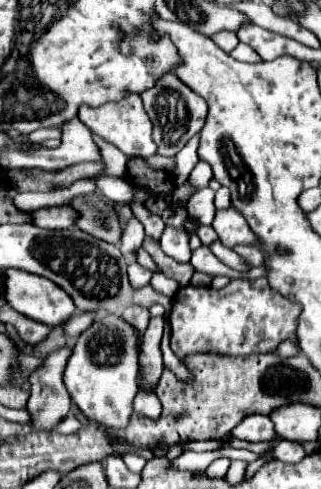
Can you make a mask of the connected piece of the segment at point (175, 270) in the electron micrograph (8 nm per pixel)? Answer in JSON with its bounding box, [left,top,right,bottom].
[143,238,193,286]

